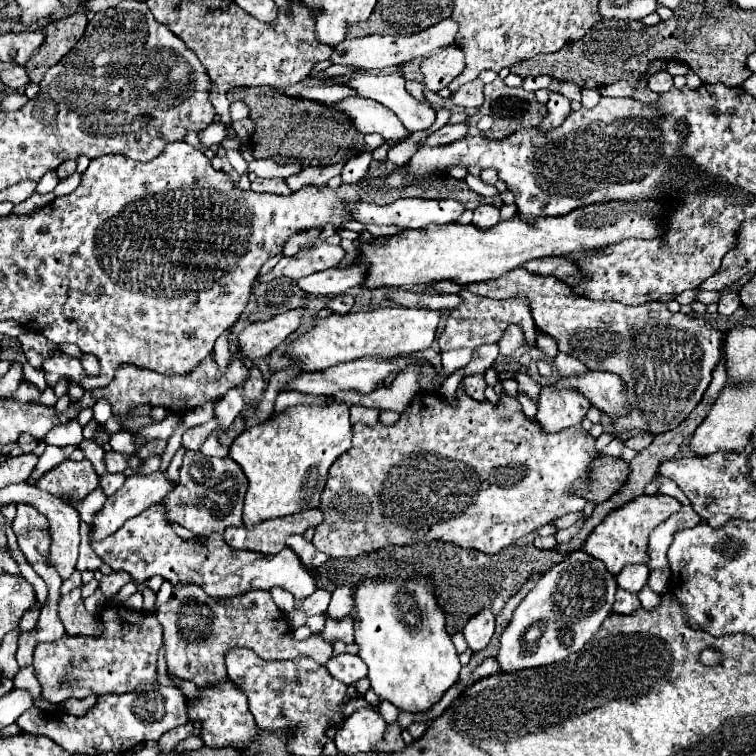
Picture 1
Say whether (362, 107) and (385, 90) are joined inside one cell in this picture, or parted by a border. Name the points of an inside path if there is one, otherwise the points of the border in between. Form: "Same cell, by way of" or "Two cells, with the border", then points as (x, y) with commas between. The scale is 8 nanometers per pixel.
Two cells, with the border (359, 97), (371, 98), (381, 102), (387, 109), (392, 110), (400, 118), (402, 124), (413, 133)

